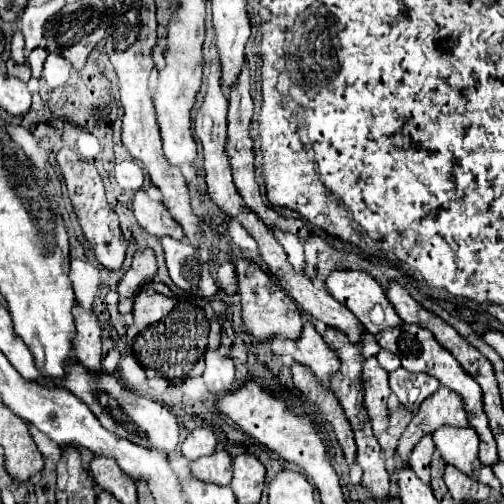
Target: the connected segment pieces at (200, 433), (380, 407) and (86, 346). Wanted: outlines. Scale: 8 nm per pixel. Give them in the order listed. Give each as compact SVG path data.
M197 428L183 440L181 450L187 460L197 460L201 456L209 456L211 452L215 452L215 446L217 446L215 434L207 428Z
M375 358L363 362L363 386L365 386L365 406L369 410L373 432L375 436L379 436L389 426L387 400L391 388L389 388L389 374L377 364Z
M77 302L73 306L73 318L75 318L75 328L77 328L77 334L73 338L73 356L85 364L87 368L95 370L95 372L101 372L101 328L99 328L99 320L97 320L97 314L93 310L87 310L87 308L81 308Z

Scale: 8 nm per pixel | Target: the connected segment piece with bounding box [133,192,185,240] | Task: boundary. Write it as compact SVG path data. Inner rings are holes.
M137 192L133 208L135 208L137 222L149 234L153 234L153 236L163 234L163 236L171 236L175 240L183 240L183 236L185 236L183 228L175 220L167 218L167 216L171 216L171 212L167 212L163 202L149 198L147 192Z

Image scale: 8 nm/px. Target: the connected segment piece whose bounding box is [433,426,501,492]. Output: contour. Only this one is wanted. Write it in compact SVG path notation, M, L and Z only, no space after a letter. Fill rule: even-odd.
M451 426L439 428L433 434L433 442L439 454L443 456L445 464L459 468L463 474L487 484L495 492L501 490L501 484L493 476L493 470L483 466L477 458L479 436L473 428L451 428Z

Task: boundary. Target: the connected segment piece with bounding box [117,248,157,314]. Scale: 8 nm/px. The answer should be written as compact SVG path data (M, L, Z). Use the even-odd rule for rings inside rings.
M151 248L139 250L133 256L133 264L127 270L127 274L121 278L117 290L119 290L119 312L129 314L133 310L133 298L141 290L141 286L149 284L157 272L155 252Z

